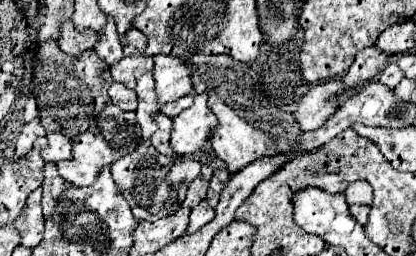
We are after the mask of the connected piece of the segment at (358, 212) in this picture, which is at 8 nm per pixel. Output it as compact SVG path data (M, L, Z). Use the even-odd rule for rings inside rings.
M350 205L350 213L352 213L352 217L354 217L360 225L366 225L366 223L368 223L370 207L368 207L368 205Z

